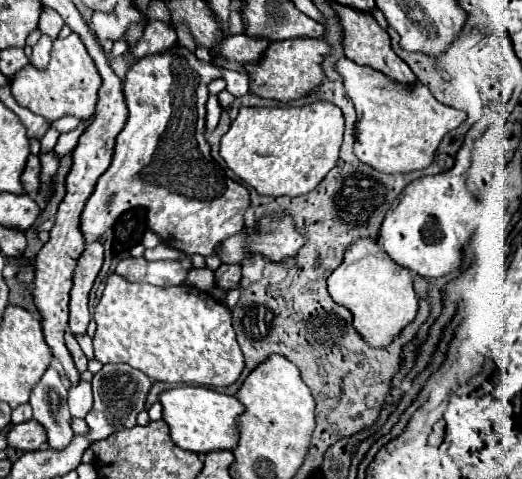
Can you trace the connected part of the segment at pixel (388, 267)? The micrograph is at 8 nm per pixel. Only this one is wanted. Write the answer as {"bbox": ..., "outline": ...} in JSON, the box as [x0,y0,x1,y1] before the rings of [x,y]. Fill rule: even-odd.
{"bbox":[327,238,417,346],"outline":[[[357,238],[345,248],[341,264],[327,278],[327,292],[337,304],[349,308],[353,314],[353,326],[367,338],[371,346],[389,344],[417,312],[413,272],[389,260],[383,248],[369,238]]]}

